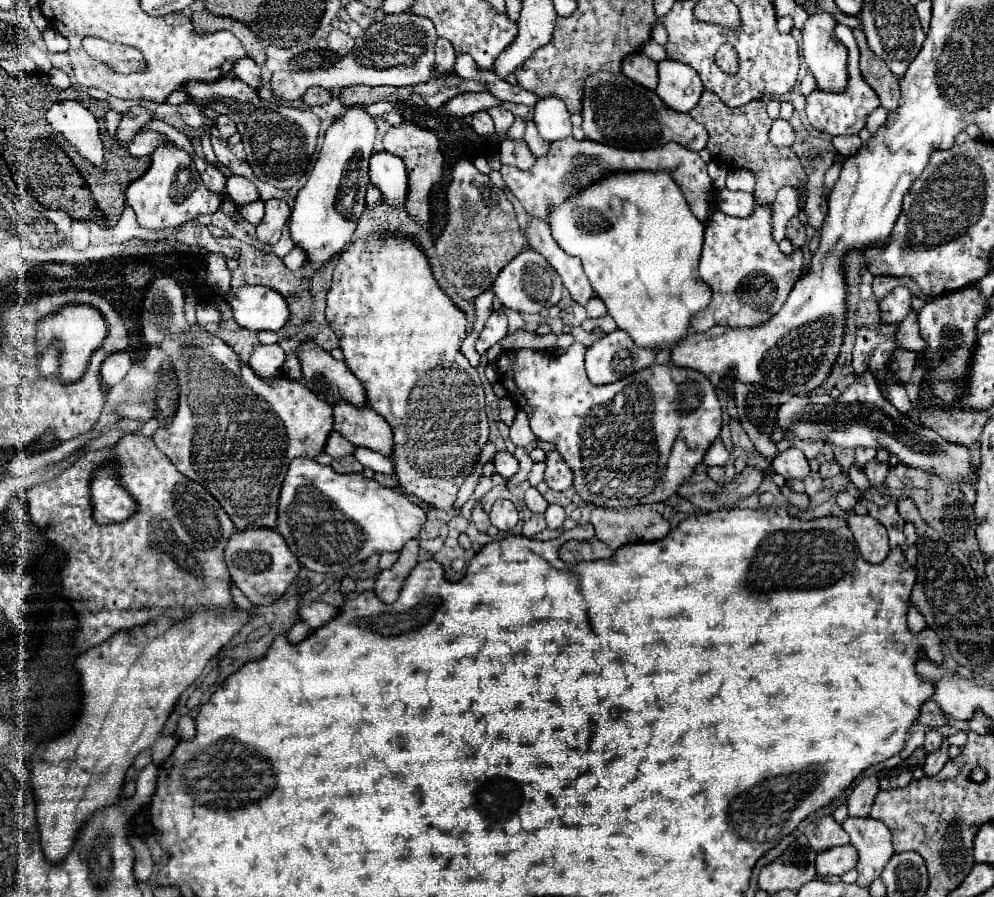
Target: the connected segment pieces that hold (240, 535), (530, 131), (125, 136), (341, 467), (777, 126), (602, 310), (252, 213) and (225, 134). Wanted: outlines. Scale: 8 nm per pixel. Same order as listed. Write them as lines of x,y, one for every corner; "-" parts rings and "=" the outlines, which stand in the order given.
247,528
233,532
225,546
225,564
231,580
241,588
241,592
255,604
265,606
285,594
285,590
295,582
299,574
299,562
289,550
287,542
277,534
275,528
=
529,120
527,122
527,130
525,130
525,138
523,138
529,146
529,150
535,154
535,156
543,156
547,150
549,150
549,144
539,136
535,124
=
143,108
143,116
141,116
141,118
139,118
139,116
135,116
135,118
123,116
123,118
121,118
121,124
119,124
119,130
117,130
119,142
121,142
123,146
125,146
127,142
131,142
131,138
133,138
149,120
151,120
151,112
145,110
145,108
=
341,456
341,458
333,458
331,468
333,468
335,472
345,472
345,474
349,474
349,472
363,472
363,466
355,460
355,456
=
777,118
777,120
773,120
769,138
773,140
773,146
791,146
795,140
795,132
787,120
=
591,298
589,302
587,302
587,314
591,316
591,318
599,318
599,316
605,316
607,314
607,308
605,308
605,304
601,302
601,298
=
255,200
255,202
249,202
249,204
243,204
239,206
239,212
243,214
245,220
249,220
251,224
259,224
261,218
263,218
263,212
265,212
265,206
261,200
=
219,116
219,118
217,118
217,130
219,130
221,138
229,138
231,134
235,134
235,132
237,132
237,126
235,126
235,122
233,122
231,118

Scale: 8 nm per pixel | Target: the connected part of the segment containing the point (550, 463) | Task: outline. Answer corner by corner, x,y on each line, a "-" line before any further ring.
551,450
547,454
545,466
547,466
545,468
545,482
549,484
551,490
567,490
573,484
573,472
557,450

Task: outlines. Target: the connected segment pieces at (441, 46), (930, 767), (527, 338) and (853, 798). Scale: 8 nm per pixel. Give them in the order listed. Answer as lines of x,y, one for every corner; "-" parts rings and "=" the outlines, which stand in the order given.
439,38
437,40
437,68
443,70
443,72
449,72
453,70
453,64
455,64
455,50
453,50
453,44
449,44
447,40
=
943,736
943,742
941,746
933,752
933,754
927,754
927,760
925,760
925,774
937,774
937,770
941,770
945,766
945,762
949,760
949,742
947,742
947,736
=
517,330
513,334
507,334
499,344
505,348
505,350
515,350
515,348
543,348
543,350
549,350
553,348
553,344
557,342
557,334
553,334
553,340
549,338
551,334
537,334
537,332
527,332
527,330
=
865,776
847,798
849,814
851,816
869,816
869,808
875,800
875,794
879,792
879,780
877,776

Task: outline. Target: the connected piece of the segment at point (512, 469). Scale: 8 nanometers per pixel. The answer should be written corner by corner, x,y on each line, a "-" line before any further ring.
507,450
497,452
495,458
493,458
493,464
495,464
495,472
501,474
503,478
511,478
511,476
519,470
519,462
517,462
515,456
509,454

